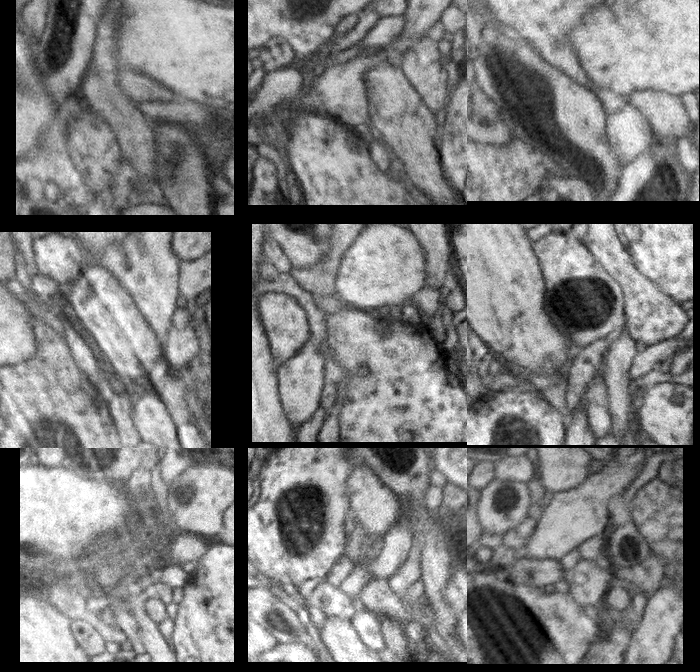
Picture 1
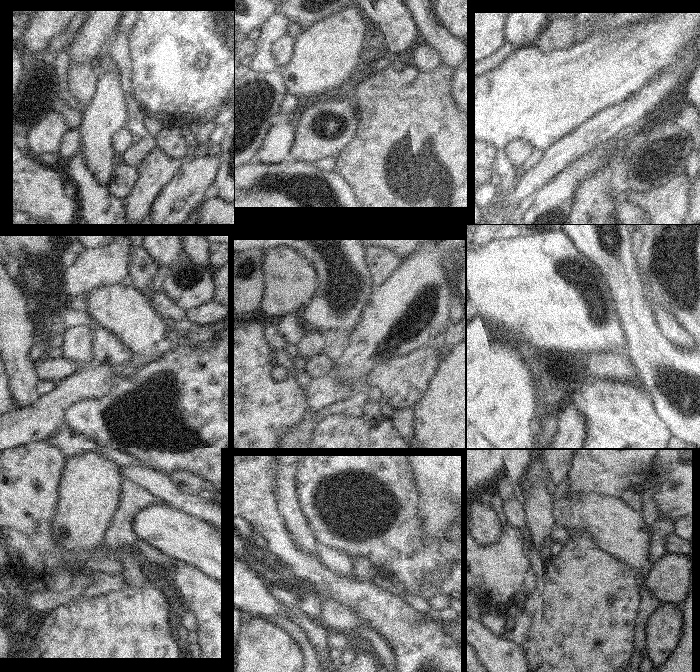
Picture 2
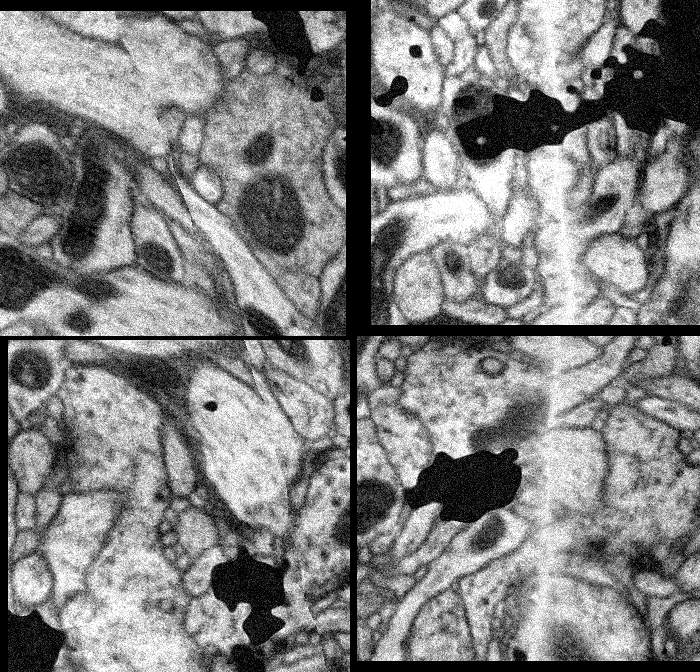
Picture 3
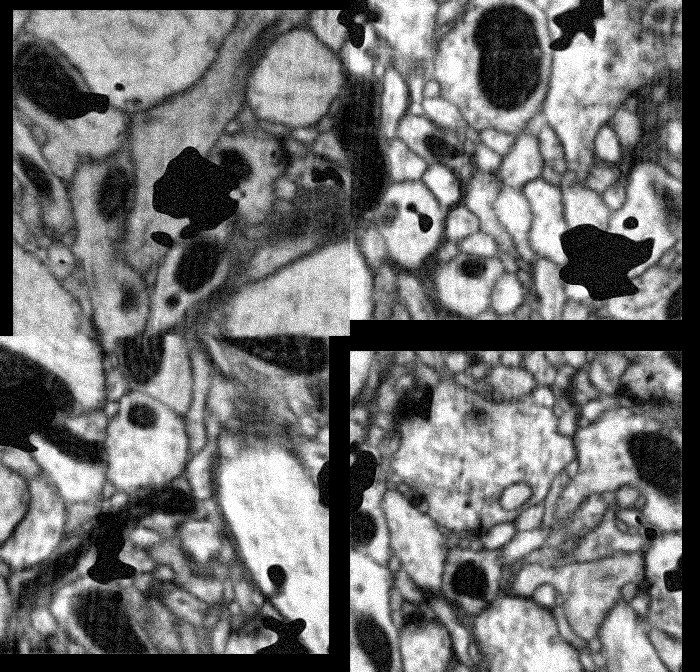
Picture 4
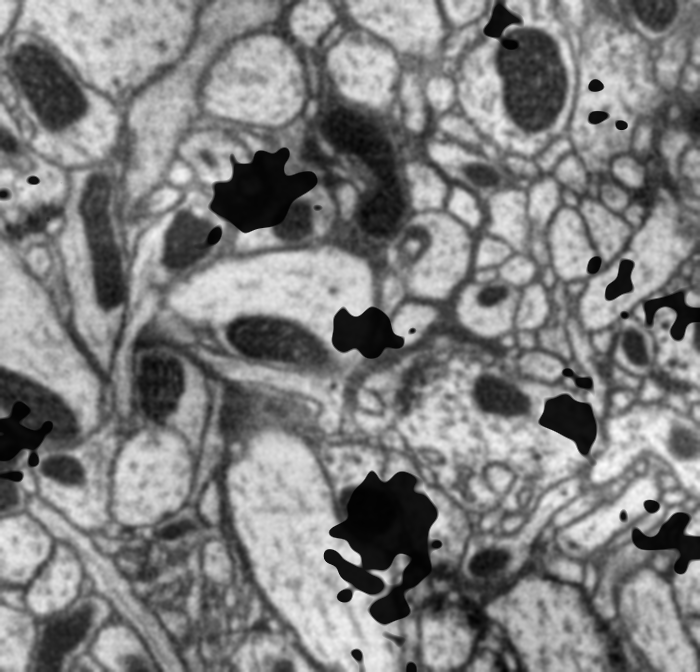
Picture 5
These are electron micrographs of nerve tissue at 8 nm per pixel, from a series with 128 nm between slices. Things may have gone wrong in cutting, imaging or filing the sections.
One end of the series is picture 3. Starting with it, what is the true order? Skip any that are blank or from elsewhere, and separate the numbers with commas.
3, 2, 1, 5, 4

